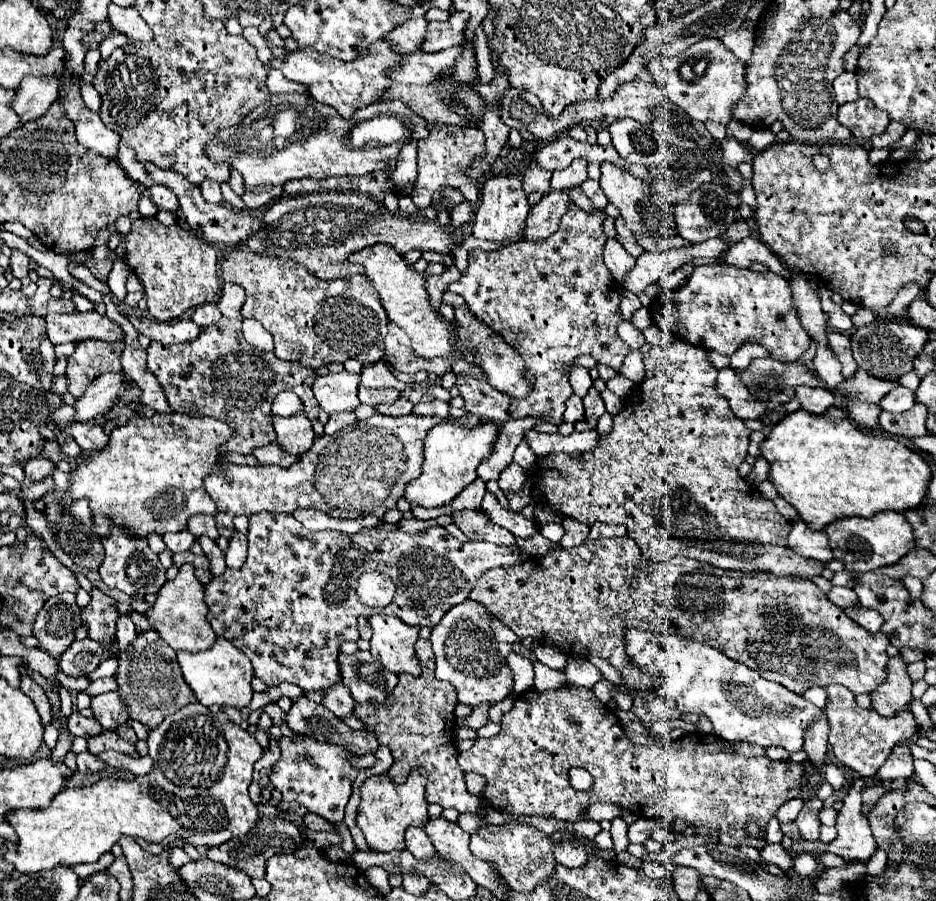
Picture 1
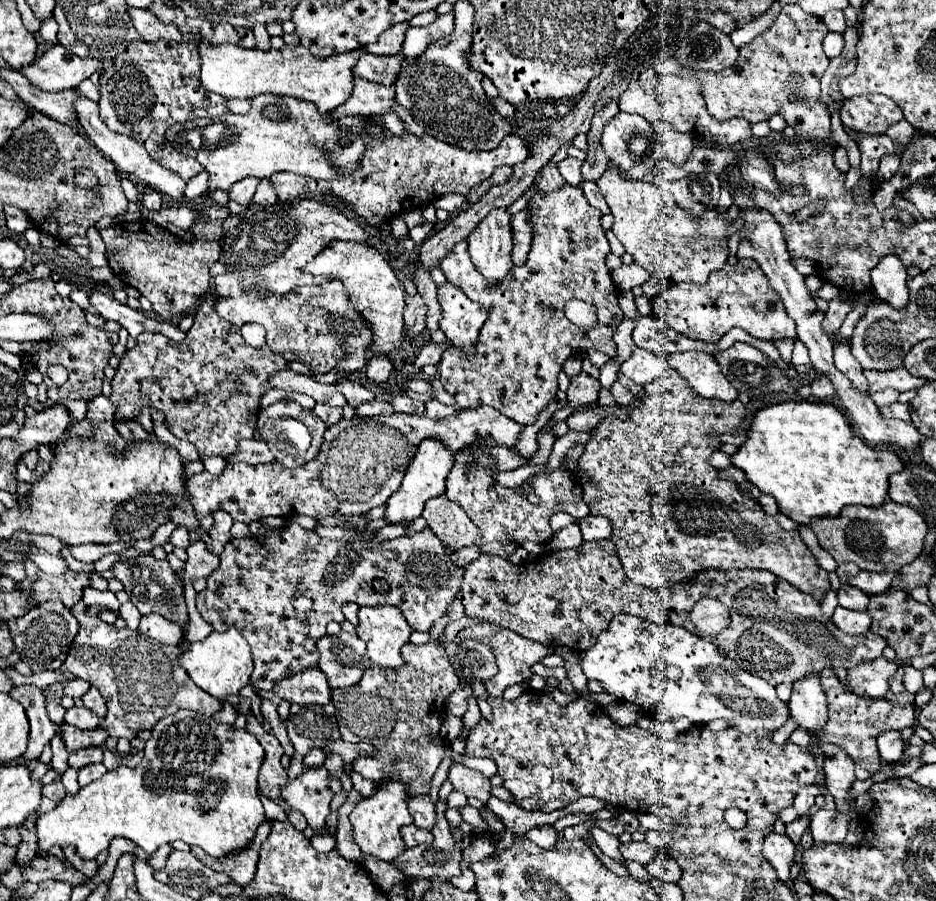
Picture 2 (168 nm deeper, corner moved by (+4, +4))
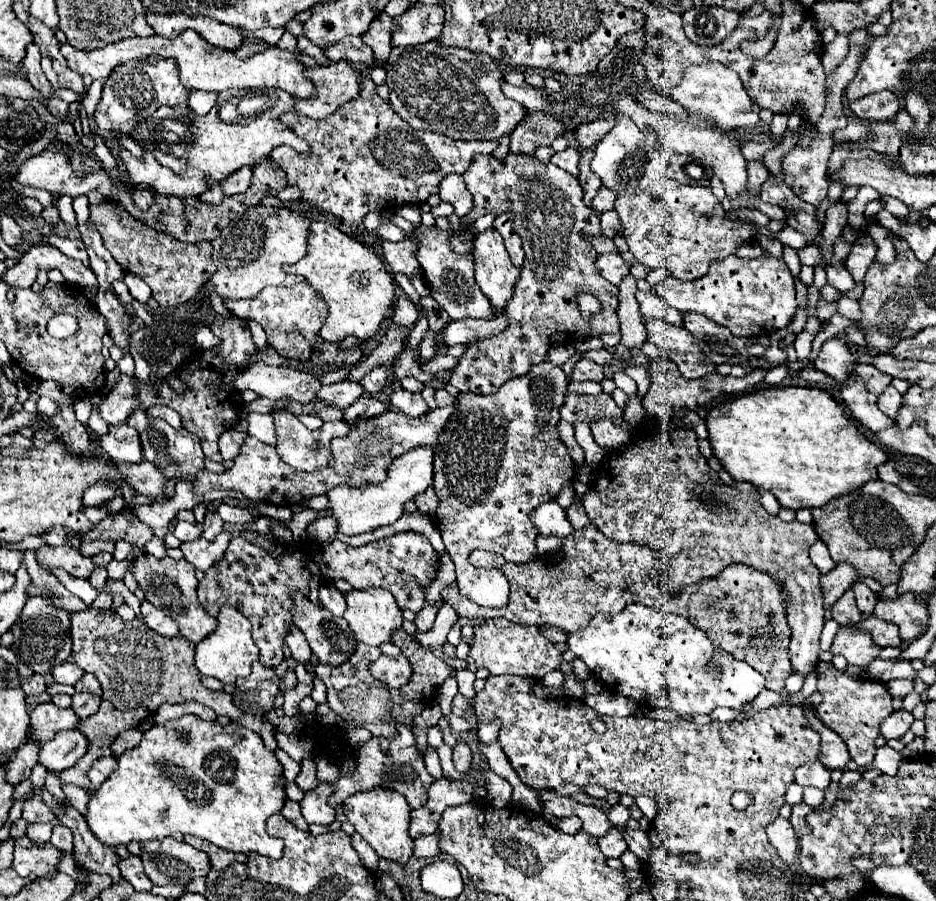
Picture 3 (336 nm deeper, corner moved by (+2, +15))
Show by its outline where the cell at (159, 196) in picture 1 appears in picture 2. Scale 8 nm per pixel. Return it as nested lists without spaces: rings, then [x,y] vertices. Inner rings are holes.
[[[146,189],[144,191],[144,195],[142,195],[142,203],[144,203],[144,207],[146,209],[152,209],[152,211],[158,211],[160,207],[162,207],[162,197],[160,197],[160,193],[158,191],[154,191],[154,189]]]

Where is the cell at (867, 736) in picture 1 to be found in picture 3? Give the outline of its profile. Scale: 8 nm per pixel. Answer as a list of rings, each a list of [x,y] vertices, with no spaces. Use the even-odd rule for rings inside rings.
[[[820,662],[818,692],[822,694],[822,704],[816,706],[820,720],[842,736],[852,760],[860,768],[864,768],[874,760],[876,754],[874,740],[880,736],[882,720],[892,714],[892,696],[888,696],[886,686],[874,680],[854,680],[848,672],[836,670],[830,662]]]

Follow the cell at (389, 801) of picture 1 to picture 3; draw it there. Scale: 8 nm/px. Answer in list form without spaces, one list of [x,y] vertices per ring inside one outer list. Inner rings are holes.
[[[374,788],[368,792],[352,794],[344,800],[344,814],[350,824],[354,824],[356,832],[376,850],[380,858],[392,860],[400,866],[406,866],[412,856],[412,838],[408,834],[410,824],[410,806],[398,792]]]

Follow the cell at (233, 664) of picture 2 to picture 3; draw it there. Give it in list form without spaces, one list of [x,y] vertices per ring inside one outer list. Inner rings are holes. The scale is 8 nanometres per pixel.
[[[222,606],[218,612],[216,632],[196,646],[196,668],[202,676],[218,678],[224,684],[234,684],[238,678],[250,674],[250,666],[254,660],[258,660],[258,648],[252,642],[248,620],[236,608]]]

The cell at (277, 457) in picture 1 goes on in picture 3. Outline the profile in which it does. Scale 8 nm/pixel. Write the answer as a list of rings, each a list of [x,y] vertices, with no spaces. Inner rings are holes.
[[[236,430],[222,432],[222,436],[220,436],[220,440],[218,440],[222,458],[236,458],[242,440],[244,440],[244,434],[242,434],[242,432],[236,432]]]

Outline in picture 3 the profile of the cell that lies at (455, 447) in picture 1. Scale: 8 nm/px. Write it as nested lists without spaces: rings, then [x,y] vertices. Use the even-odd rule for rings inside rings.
[[[416,448],[392,460],[386,468],[386,480],[378,484],[364,484],[362,488],[352,488],[350,484],[340,484],[326,492],[328,498],[328,516],[338,522],[338,532],[346,536],[362,534],[378,526],[396,522],[404,512],[404,502],[414,500],[416,494],[424,492],[434,478],[432,470],[432,448]]]

